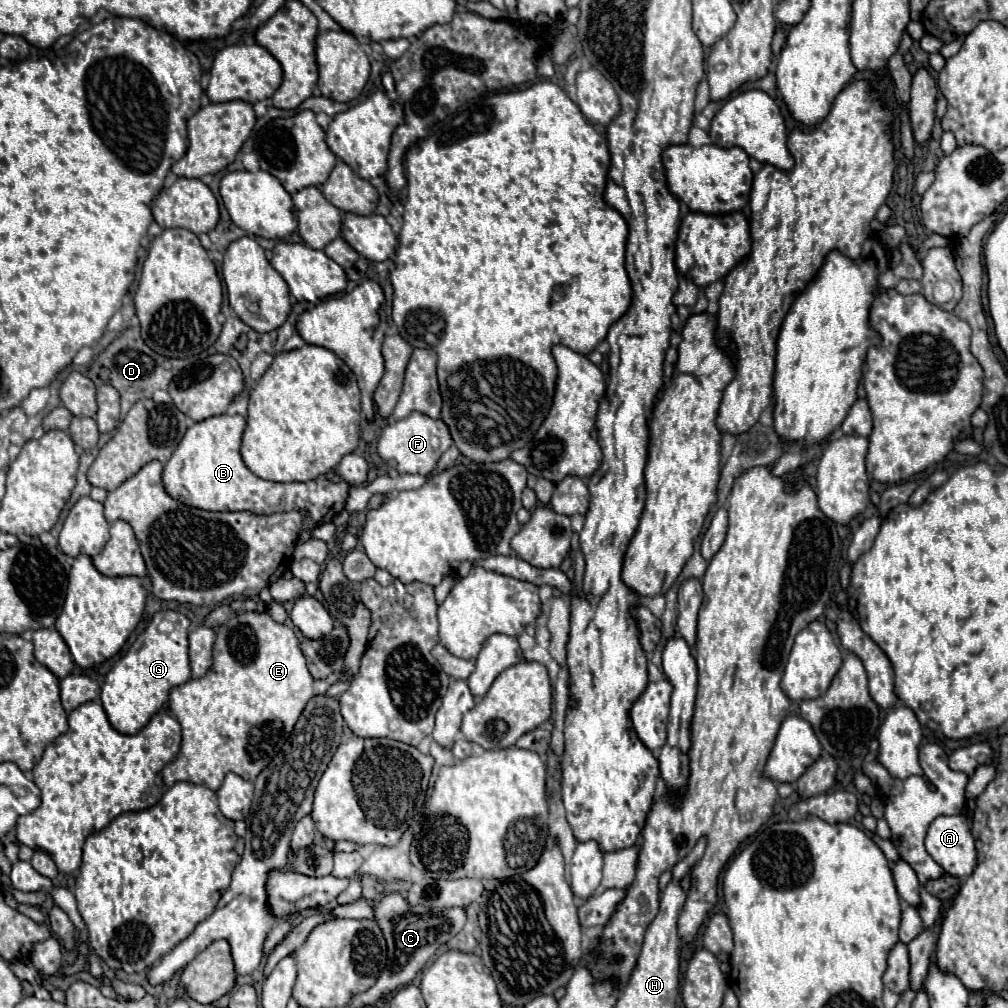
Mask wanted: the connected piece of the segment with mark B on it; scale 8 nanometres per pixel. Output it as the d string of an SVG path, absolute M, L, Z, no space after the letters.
M220 414L192 424L172 458L164 464L162 482L166 492L188 506L210 512L252 512L256 516L270 516L290 510L306 510L314 524L334 520L346 506L350 492L348 482L330 482L318 476L310 482L270 482L254 476L240 458L240 440L246 420L238 414Z

